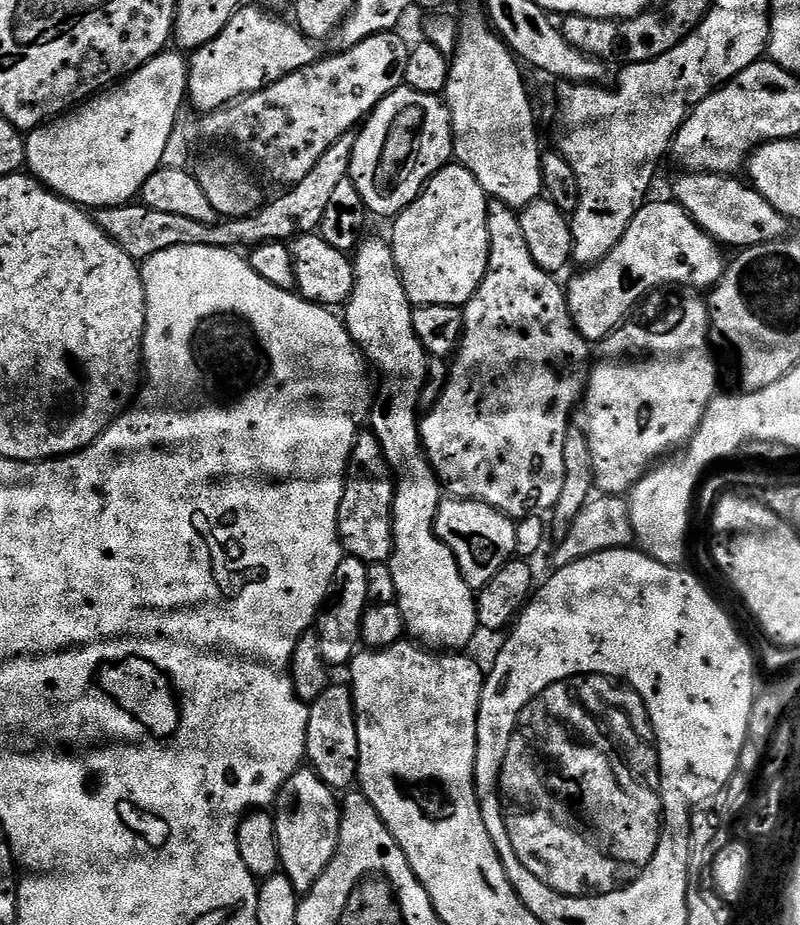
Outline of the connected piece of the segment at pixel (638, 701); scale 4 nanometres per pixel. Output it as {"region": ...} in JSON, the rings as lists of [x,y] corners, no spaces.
{"region":[[[571,676],[542,690],[542,694],[524,707],[510,738],[510,750],[506,750],[506,762],[500,775],[500,795],[504,801],[506,830],[510,834],[514,854],[518,854],[518,862],[522,862],[522,866],[526,866],[526,870],[546,886],[564,896],[601,896],[634,883],[642,870],[646,870],[650,858],[654,858],[662,831],[660,752],[656,749],[656,735],[642,698],[634,689],[606,676]]]}

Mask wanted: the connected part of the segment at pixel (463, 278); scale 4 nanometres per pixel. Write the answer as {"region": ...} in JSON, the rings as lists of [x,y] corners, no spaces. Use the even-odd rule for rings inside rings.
{"region":[[[450,162],[434,173],[423,192],[409,207],[391,221],[390,243],[400,281],[414,306],[422,304],[455,304],[463,306],[478,290],[488,273],[488,201],[478,178],[459,162]]]}

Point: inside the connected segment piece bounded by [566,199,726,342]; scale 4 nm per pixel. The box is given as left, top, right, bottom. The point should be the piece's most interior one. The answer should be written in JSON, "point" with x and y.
{"point":[662,246]}

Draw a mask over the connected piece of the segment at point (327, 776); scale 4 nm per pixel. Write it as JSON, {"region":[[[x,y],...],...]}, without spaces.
{"region":[[[333,683],[310,705],[306,730],[307,763],[313,772],[334,790],[348,790],[357,783],[360,770],[356,708],[352,704],[352,690],[347,683]]]}

